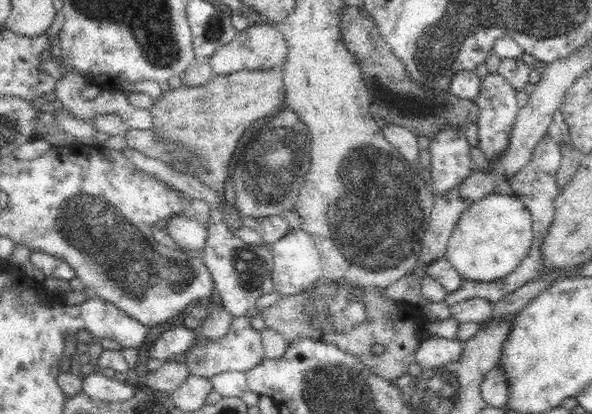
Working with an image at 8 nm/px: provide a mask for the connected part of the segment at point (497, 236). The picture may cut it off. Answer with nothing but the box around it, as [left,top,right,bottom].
[446,193,532,282]

